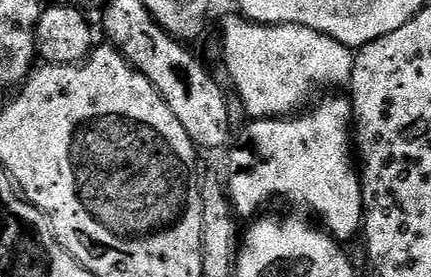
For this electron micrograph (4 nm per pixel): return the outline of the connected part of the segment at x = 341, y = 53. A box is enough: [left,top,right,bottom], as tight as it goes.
[223,18,356,120]

